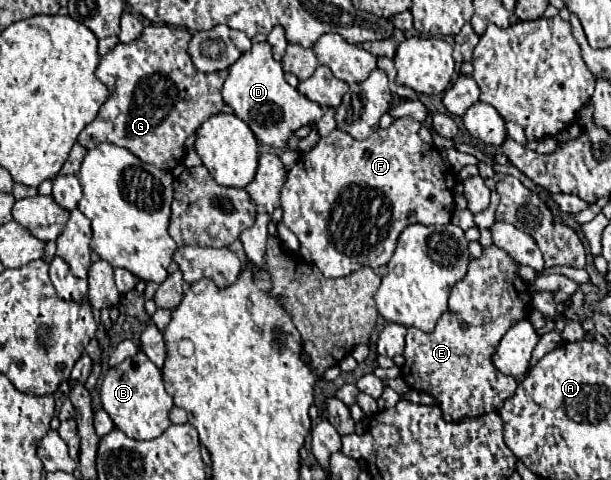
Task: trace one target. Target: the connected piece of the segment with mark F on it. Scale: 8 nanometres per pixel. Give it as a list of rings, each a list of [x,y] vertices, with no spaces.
[[[400,117],[396,119],[388,129],[378,129],[376,133],[372,133],[372,137],[364,139],[364,141],[356,141],[352,137],[348,137],[348,133],[340,133],[338,129],[332,131],[328,137],[322,137],[310,153],[302,155],[298,159],[298,163],[288,171],[286,175],[286,183],[280,189],[280,203],[282,203],[282,223],[298,237],[300,245],[306,247],[312,255],[312,263],[324,273],[324,277],[346,277],[354,271],[358,271],[360,267],[382,267],[390,261],[394,249],[396,249],[396,241],[400,237],[400,233],[412,225],[412,223],[422,223],[422,225],[446,225],[450,223],[450,217],[454,213],[454,185],[456,185],[456,175],[452,171],[448,171],[448,167],[444,165],[440,151],[434,145],[428,145],[420,139],[418,129],[422,125],[418,121],[414,121],[412,117]]]

